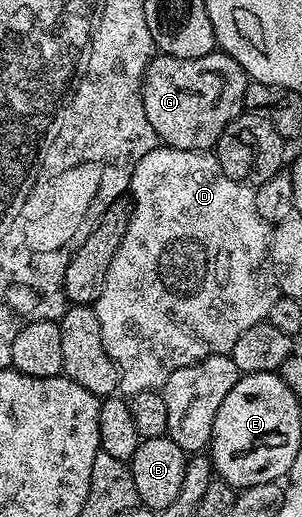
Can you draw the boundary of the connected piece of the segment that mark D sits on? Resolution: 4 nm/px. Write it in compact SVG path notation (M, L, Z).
M156 146L153 150L149 150L149 154L145 154L145 158L141 158L141 162L137 162L137 166L131 175L129 196L133 201L129 230L125 230L125 238L121 238L121 246L117 246L117 254L113 254L113 266L109 266L109 274L105 274L105 287L101 289L101 298L97 298L93 305L97 314L97 322L101 322L101 342L105 342L105 350L109 354L109 358L113 358L113 362L119 371L119 392L127 398L130 398L133 394L141 394L141 390L162 389L163 384L169 378L169 374L173 374L173 370L181 370L181 366L193 366L210 356L225 356L230 354L233 350L233 345L237 343L237 338L241 338L241 334L245 334L245 330L249 330L253 326L266 321L269 310L273 306L273 302L277 299L277 289L274 280L269 275L269 261L267 259L267 247L271 245L272 225L267 224L265 218L261 218L261 214L257 214L255 188L250 184L242 184L233 178L229 178L229 174L225 174L225 170L221 170L219 160L210 151L194 152L193 150L177 150L176 148L168 148L166 146Z

